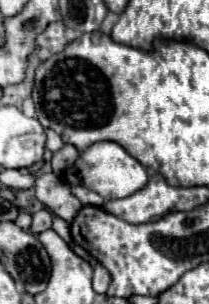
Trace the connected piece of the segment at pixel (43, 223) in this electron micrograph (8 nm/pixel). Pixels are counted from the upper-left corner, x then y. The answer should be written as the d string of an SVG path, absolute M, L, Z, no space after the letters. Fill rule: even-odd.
M46 208L34 212L34 220L32 220L30 232L32 232L32 234L40 234L40 232L44 232L44 230L48 230L48 228L52 228L52 212L46 210Z

